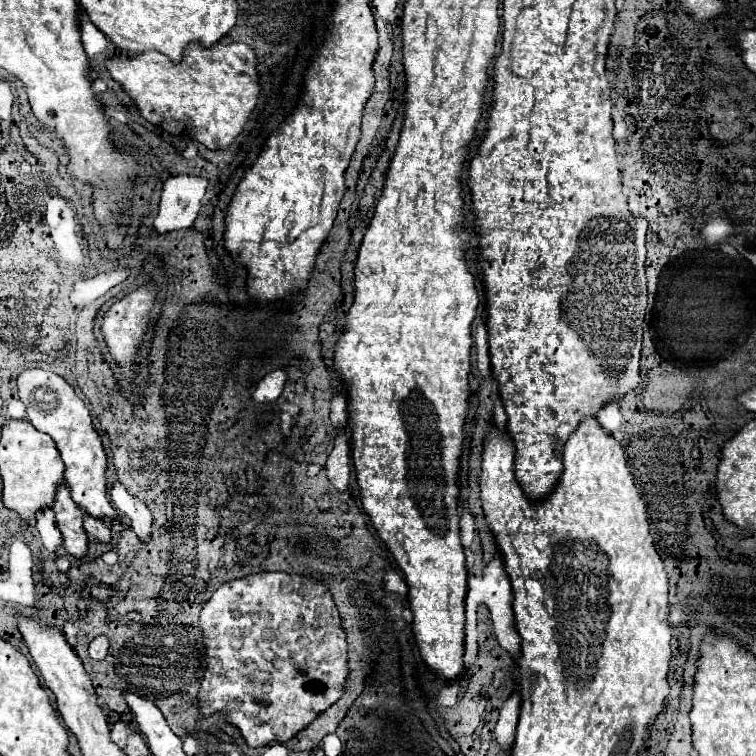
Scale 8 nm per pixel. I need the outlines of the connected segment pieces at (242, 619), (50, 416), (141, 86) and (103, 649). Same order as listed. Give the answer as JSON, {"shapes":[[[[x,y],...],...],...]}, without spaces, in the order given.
{"shapes":[[[[262,572],[262,574],[252,574],[252,576],[244,576],[232,582],[222,584],[214,596],[204,604],[202,614],[200,614],[200,628],[204,634],[204,644],[206,644],[206,672],[202,678],[202,686],[198,692],[198,700],[200,700],[200,712],[204,716],[210,716],[214,712],[220,712],[226,716],[226,720],[234,726],[240,728],[244,740],[248,742],[250,748],[260,748],[272,742],[286,742],[290,740],[294,734],[298,734],[302,728],[306,728],[320,712],[324,712],[330,704],[334,704],[342,692],[344,692],[344,680],[348,674],[348,656],[346,656],[346,636],[344,630],[340,626],[340,614],[332,602],[330,592],[308,578],[296,576],[296,574],[286,574],[286,572]]],[[[42,368],[22,370],[18,376],[18,392],[20,400],[26,404],[32,426],[40,432],[46,432],[54,440],[66,466],[64,478],[72,492],[72,500],[94,518],[116,518],[116,510],[110,506],[106,496],[106,454],[102,440],[92,426],[90,410],[86,408],[84,400],[62,376]]],[[[218,42],[212,50],[190,46],[180,64],[172,64],[170,58],[160,52],[144,52],[134,58],[112,58],[106,66],[112,78],[120,82],[138,104],[140,114],[148,122],[170,134],[200,142],[210,150],[228,148],[238,138],[254,112],[262,90],[256,54],[252,48],[238,42]]],[[[104,636],[94,638],[94,640],[90,642],[90,646],[88,646],[88,652],[90,652],[90,658],[102,660],[102,658],[106,656],[106,652],[108,652],[108,640],[106,640]]]]}

